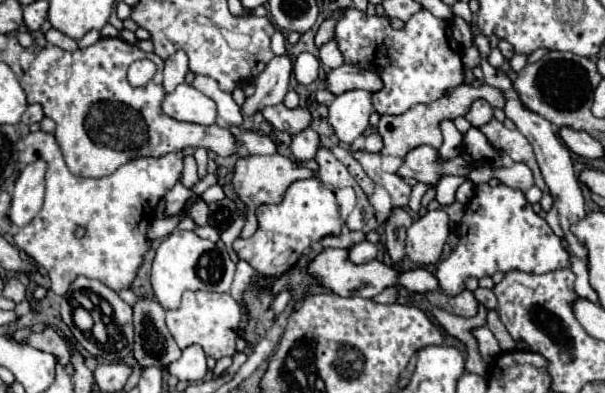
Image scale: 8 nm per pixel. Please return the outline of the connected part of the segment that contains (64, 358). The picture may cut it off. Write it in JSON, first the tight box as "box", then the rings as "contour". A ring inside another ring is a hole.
{"box":[18,326,70,366],"contour":[[[48,326],[44,332],[40,332],[40,334],[36,334],[36,336],[24,336],[24,338],[20,338],[18,342],[28,342],[28,344],[30,344],[32,348],[36,348],[36,350],[50,352],[50,354],[58,356],[58,360],[60,360],[64,366],[70,362],[70,350],[68,350],[66,342],[64,342],[64,340],[58,336],[58,332],[52,330],[50,326]]]}

